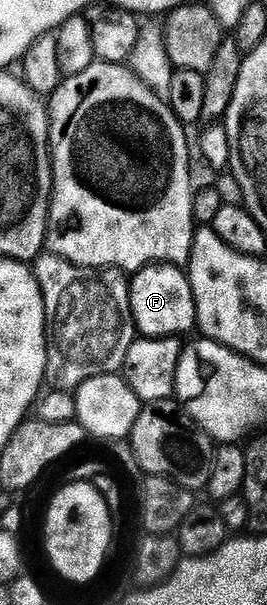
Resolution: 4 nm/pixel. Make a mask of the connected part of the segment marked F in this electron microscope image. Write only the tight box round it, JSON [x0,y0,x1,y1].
[131,264,195,338]

